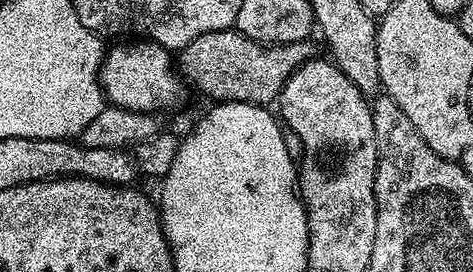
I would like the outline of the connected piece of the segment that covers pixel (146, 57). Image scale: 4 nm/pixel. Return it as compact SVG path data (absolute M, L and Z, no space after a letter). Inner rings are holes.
M144 39L114 45L117 46L110 48L101 61L101 92L108 104L157 115L160 109L173 109L180 103L183 77L175 68L175 57L170 50Z

